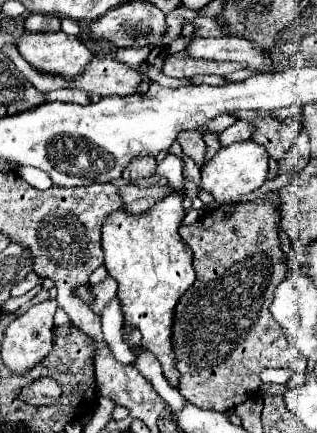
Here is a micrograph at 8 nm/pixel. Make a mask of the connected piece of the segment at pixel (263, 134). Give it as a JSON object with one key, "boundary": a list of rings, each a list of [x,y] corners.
{"boundary":[[[257,118],[251,124],[255,128],[251,138],[265,146],[269,156],[275,160],[279,160],[295,144],[295,138],[301,130],[301,122],[291,122],[291,118]]]}

